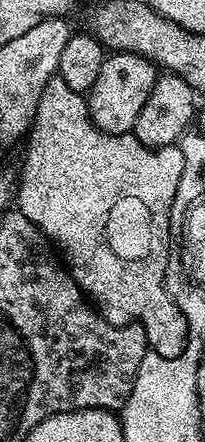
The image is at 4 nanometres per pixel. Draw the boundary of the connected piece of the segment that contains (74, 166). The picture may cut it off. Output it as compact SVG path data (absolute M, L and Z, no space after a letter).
M53 79L45 83L45 91L41 91L41 103L37 103L35 122L31 124L31 131L25 138L27 151L23 155L22 169L17 175L17 209L43 232L44 237L51 242L56 250L62 251L62 260L69 270L71 277L79 284L79 288L89 298L90 304L111 325L133 325L138 323L147 332L147 343L150 352L162 357L180 357L189 344L187 335L187 320L177 303L167 294L165 284L165 267L169 259L169 239L171 238L171 208L173 199L177 195L177 187L181 183L181 171L185 171L185 155L178 144L166 145L161 149L151 149L142 145L135 138L134 132L106 133L95 128L91 121L91 109L87 106L87 97L73 91L69 83Z

